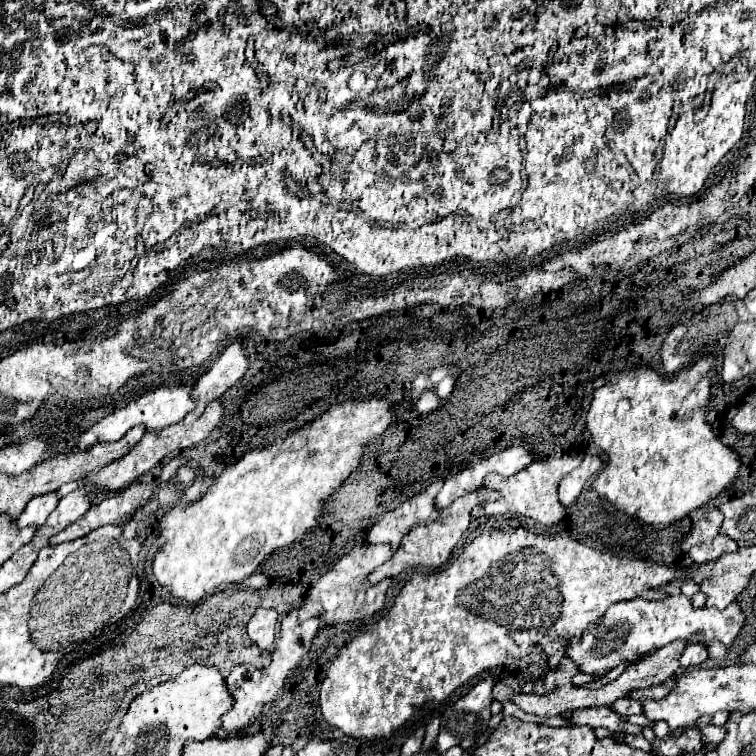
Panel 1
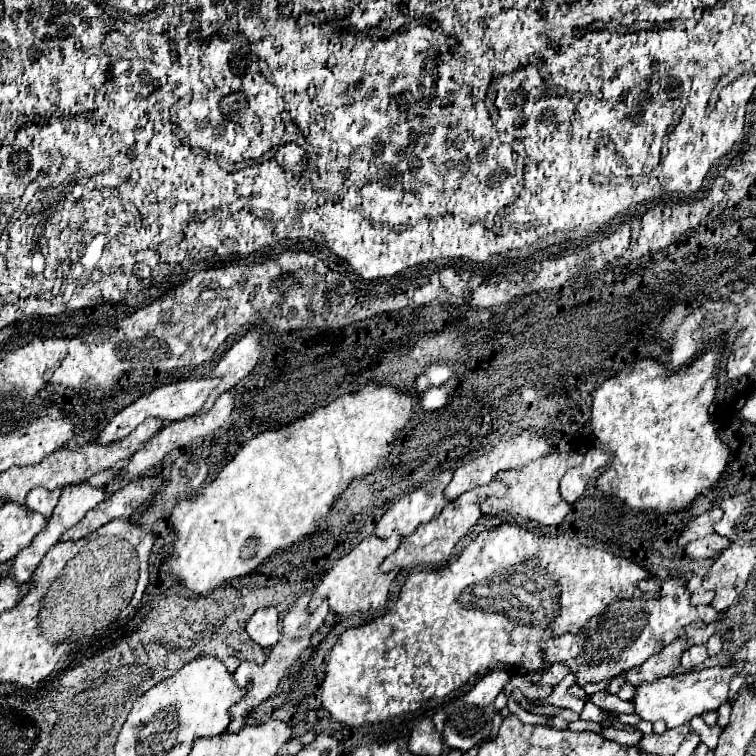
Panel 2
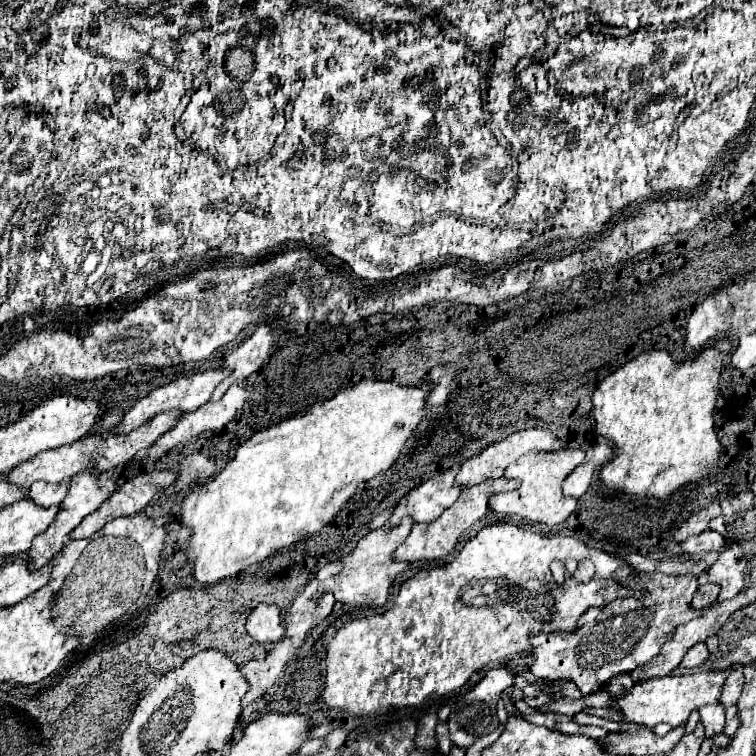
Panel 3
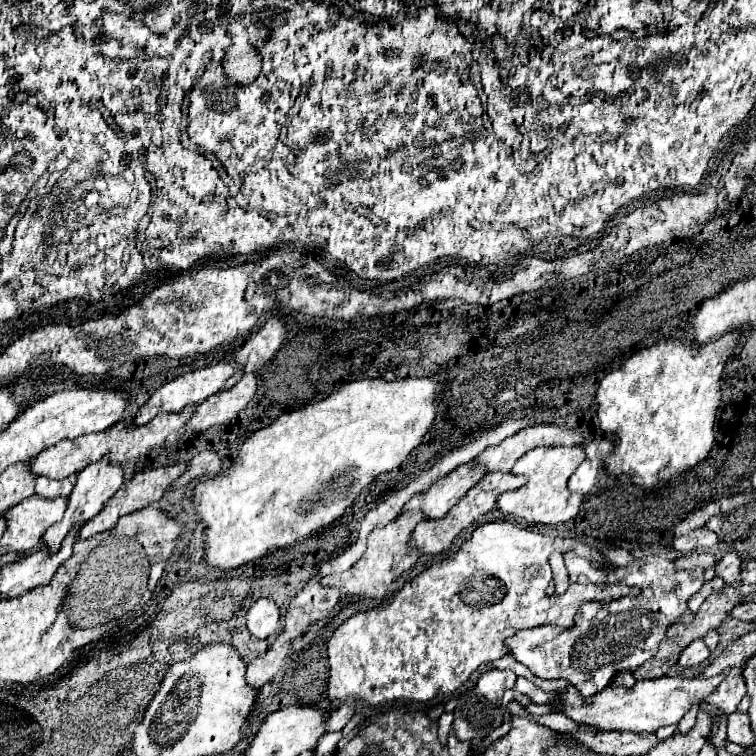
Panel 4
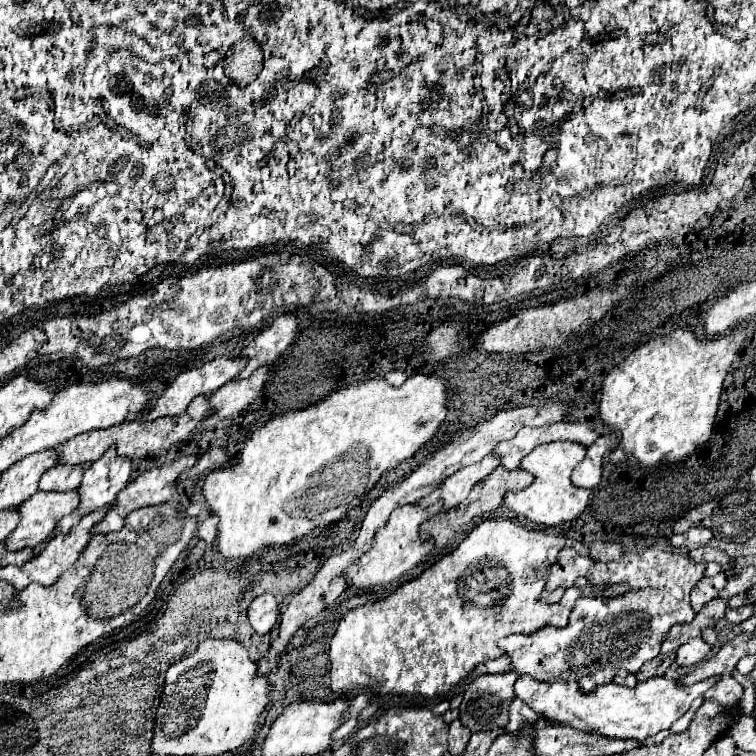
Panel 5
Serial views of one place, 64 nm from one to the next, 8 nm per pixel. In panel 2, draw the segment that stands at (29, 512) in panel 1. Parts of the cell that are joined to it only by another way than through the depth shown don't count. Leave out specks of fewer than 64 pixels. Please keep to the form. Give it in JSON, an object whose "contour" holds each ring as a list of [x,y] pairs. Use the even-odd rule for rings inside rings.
{"contour":[[[36,486],[32,488],[32,492],[28,492],[28,498],[26,498],[26,504],[28,508],[32,508],[34,512],[40,512],[44,516],[50,516],[54,506],[58,504],[58,498],[62,494],[62,488],[56,488],[56,490],[46,490],[42,486]]]}

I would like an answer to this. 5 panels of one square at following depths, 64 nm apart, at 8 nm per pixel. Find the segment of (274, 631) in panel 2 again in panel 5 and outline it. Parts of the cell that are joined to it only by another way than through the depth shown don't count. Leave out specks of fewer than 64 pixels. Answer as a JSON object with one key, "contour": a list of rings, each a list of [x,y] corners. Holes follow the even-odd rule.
{"contour":[[[260,594],[248,606],[248,620],[258,634],[270,634],[278,620],[278,602],[274,594]]]}

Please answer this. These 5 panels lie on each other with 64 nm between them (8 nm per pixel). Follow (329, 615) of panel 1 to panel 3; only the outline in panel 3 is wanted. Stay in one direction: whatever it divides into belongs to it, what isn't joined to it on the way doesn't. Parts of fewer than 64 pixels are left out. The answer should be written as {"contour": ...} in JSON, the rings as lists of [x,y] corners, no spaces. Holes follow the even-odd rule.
{"contour":[[[404,518],[394,528],[372,530],[358,542],[354,552],[350,552],[348,556],[342,558],[344,570],[336,576],[336,580],[334,580],[336,586],[328,588],[330,592],[334,592],[338,602],[342,602],[348,608],[354,608],[354,606],[384,606],[386,604],[388,588],[390,588],[392,580],[408,566],[408,562],[394,560],[394,552],[406,540],[406,536],[410,534],[412,524],[414,524],[412,518]]]}

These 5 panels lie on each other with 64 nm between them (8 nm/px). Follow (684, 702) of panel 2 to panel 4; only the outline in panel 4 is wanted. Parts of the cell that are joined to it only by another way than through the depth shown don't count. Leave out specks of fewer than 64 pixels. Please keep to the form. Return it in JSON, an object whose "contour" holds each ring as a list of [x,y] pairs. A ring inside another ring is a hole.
{"contour":[[[724,674],[712,676],[712,678],[680,678],[680,676],[662,676],[656,680],[638,680],[632,688],[624,686],[608,686],[594,696],[580,696],[580,692],[570,684],[564,692],[544,692],[536,688],[530,680],[518,678],[516,680],[516,690],[532,700],[532,704],[560,704],[562,714],[566,714],[570,720],[582,726],[590,726],[602,732],[634,732],[634,734],[644,734],[644,732],[656,732],[662,726],[668,724],[678,724],[682,716],[690,710],[694,702],[702,702],[710,692],[718,688],[718,684],[724,680]]]}

